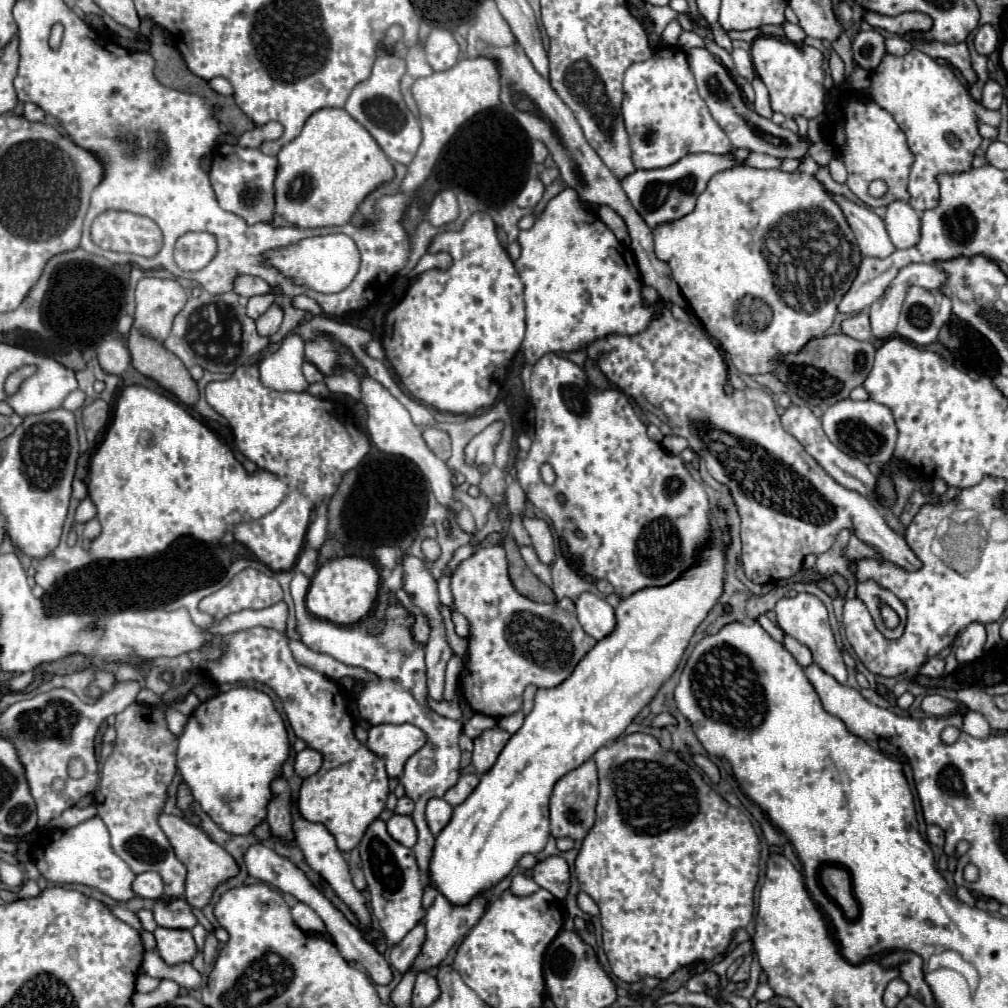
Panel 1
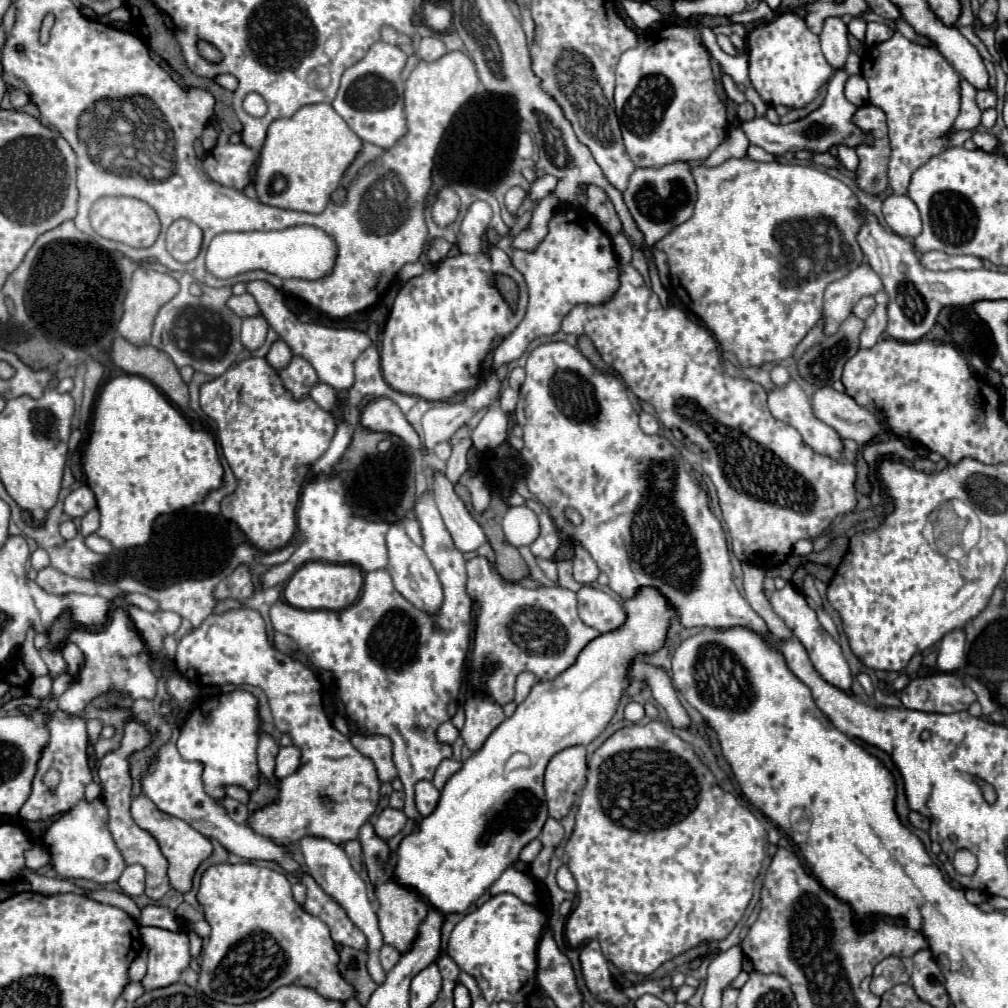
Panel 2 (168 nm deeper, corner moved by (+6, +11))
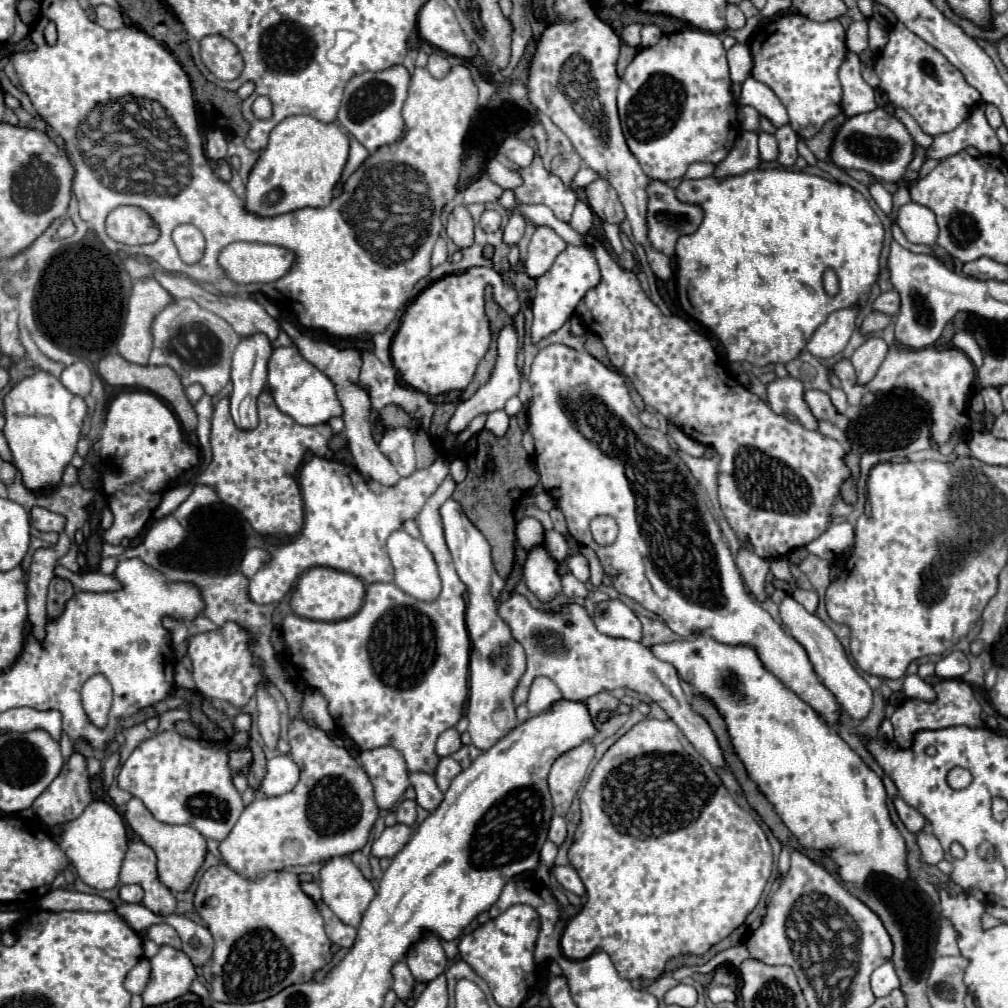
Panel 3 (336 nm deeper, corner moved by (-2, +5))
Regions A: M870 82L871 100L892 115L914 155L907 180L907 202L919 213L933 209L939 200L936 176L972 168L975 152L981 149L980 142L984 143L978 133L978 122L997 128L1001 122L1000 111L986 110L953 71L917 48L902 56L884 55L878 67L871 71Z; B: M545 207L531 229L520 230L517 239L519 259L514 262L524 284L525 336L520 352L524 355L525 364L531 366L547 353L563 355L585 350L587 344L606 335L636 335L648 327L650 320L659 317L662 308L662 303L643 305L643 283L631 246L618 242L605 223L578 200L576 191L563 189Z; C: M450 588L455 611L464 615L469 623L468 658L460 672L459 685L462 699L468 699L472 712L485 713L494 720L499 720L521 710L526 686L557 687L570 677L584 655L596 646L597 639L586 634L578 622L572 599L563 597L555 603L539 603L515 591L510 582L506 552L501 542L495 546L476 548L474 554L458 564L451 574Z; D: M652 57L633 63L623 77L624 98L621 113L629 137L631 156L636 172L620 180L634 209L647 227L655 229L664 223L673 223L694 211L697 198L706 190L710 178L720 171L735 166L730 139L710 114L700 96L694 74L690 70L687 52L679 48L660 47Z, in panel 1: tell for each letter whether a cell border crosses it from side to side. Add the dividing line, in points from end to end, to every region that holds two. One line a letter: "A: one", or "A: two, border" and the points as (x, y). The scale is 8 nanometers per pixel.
A: one
B: one
C: one
D: two, border (730, 152), (723, 154), (709, 152), (689, 153), (667, 166), (636, 170)

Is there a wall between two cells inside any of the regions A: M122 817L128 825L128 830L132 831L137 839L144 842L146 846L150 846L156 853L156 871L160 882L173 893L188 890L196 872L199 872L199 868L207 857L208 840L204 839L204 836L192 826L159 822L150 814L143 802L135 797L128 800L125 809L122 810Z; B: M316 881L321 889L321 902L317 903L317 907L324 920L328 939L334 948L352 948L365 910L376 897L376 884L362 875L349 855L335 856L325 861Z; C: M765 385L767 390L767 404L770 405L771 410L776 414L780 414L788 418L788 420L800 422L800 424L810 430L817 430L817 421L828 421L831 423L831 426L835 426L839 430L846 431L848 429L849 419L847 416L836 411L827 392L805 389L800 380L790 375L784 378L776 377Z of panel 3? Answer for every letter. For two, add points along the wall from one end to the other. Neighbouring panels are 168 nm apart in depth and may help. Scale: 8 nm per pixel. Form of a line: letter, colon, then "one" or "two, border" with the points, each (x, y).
A: one
B: two, border (321, 901), (345, 923), (357, 928)
C: two, border (805, 389), (802, 394), (803, 400), (817, 420)

